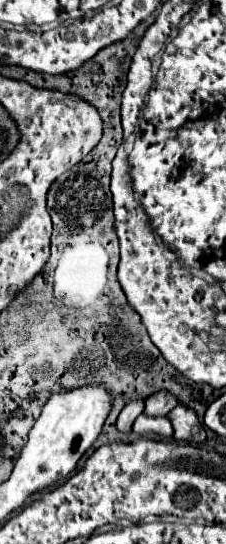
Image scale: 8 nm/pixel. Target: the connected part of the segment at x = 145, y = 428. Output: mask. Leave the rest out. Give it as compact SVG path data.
M140 415L134 421L132 431L138 433L138 435L158 433L158 437L164 437L164 439L170 439L172 437L172 425L170 425L168 417L146 417L146 415Z

